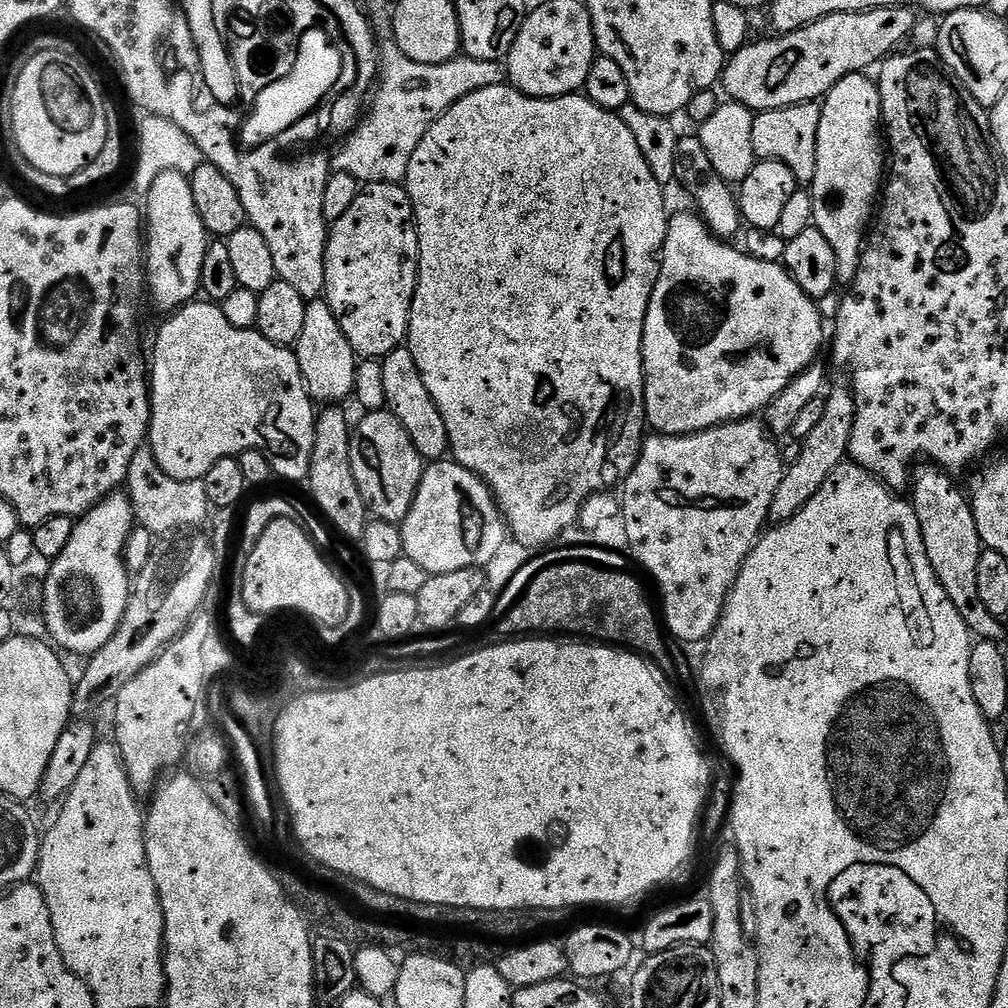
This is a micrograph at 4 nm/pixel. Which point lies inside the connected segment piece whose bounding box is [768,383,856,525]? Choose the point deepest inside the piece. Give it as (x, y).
(826, 446)

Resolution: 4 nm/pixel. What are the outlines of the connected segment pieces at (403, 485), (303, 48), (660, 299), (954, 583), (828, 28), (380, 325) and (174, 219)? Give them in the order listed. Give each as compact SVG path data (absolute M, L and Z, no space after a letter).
M365 411L363 415L357 424L355 421L350 432L350 466L354 482L358 482L358 490L362 490L362 498L375 519L399 525L414 502L426 461L418 454L402 422L391 412Z
M315 26L308 30L301 31L297 39L296 54L294 66L292 70L280 82L272 83L267 88L264 88L251 103L251 110L243 122L240 132L238 128L238 142L240 146L246 150L260 148L264 144L273 143L276 137L283 137L290 132L294 127L297 127L297 122L306 117L310 112L315 113L318 107L327 96L327 98L335 91L334 86L341 83L341 70L344 63L341 60L342 50L340 46L336 46L329 34L322 29L322 26Z
M695 211L680 212L669 215L668 218L668 233L666 234L666 242L664 243L664 250L660 258L660 273L658 274L658 282L654 286L654 294L650 298L650 306L646 314L646 322L644 323L644 414L647 423L650 425L653 433L662 436L688 436L692 432L701 432L707 428L713 428L719 424L728 424L732 420L746 420L755 417L757 414L763 413L764 409L768 407L768 403L772 401L778 394L782 394L782 390L786 390L786 386L794 377L802 370L806 370L810 365L817 363L820 352L820 347L825 347L826 336L824 340L824 320L820 317L817 301L813 300L811 296L806 295L804 291L798 286L798 282L792 277L783 263L772 260L759 260L756 256L747 256L744 252L739 252L736 248L731 248L731 243L725 242L720 237L708 228L699 215Z
M920 462L910 473L910 503L922 530L922 542L926 546L926 558L942 582L942 590L954 602L954 610L962 614L968 631L980 640L1003 641L1005 621L986 610L982 598L978 598L978 558L982 551L978 526L974 522L969 497L955 484L953 477L939 464Z
M907 3L902 6L882 6L865 12L835 12L823 16L796 32L773 35L773 40L760 40L745 44L742 50L731 53L724 65L722 88L728 91L727 99L749 108L752 113L778 110L795 104L811 104L828 95L842 78L851 72L867 73L868 67L879 65L889 54L911 37L918 19L917 9Z
M369 184L361 190L354 198L354 206L342 214L331 225L328 234L328 244L324 255L324 291L323 299L328 301L330 310L334 318L338 318L338 326L342 326L342 334L350 342L350 346L355 350L360 358L383 358L394 349L401 347L408 339L408 323L410 322L410 310L412 309L412 299L416 293L416 279L420 269L420 247L418 246L418 234L416 233L416 215L412 213L412 199L408 196L407 187L400 184Z
M160 172L158 178L146 189L148 196L148 212L146 208L146 288L150 300L160 308L175 310L191 304L200 292L202 278L202 262L208 253L210 233L204 228L202 218L198 214L198 206L194 206L192 182L181 172Z

